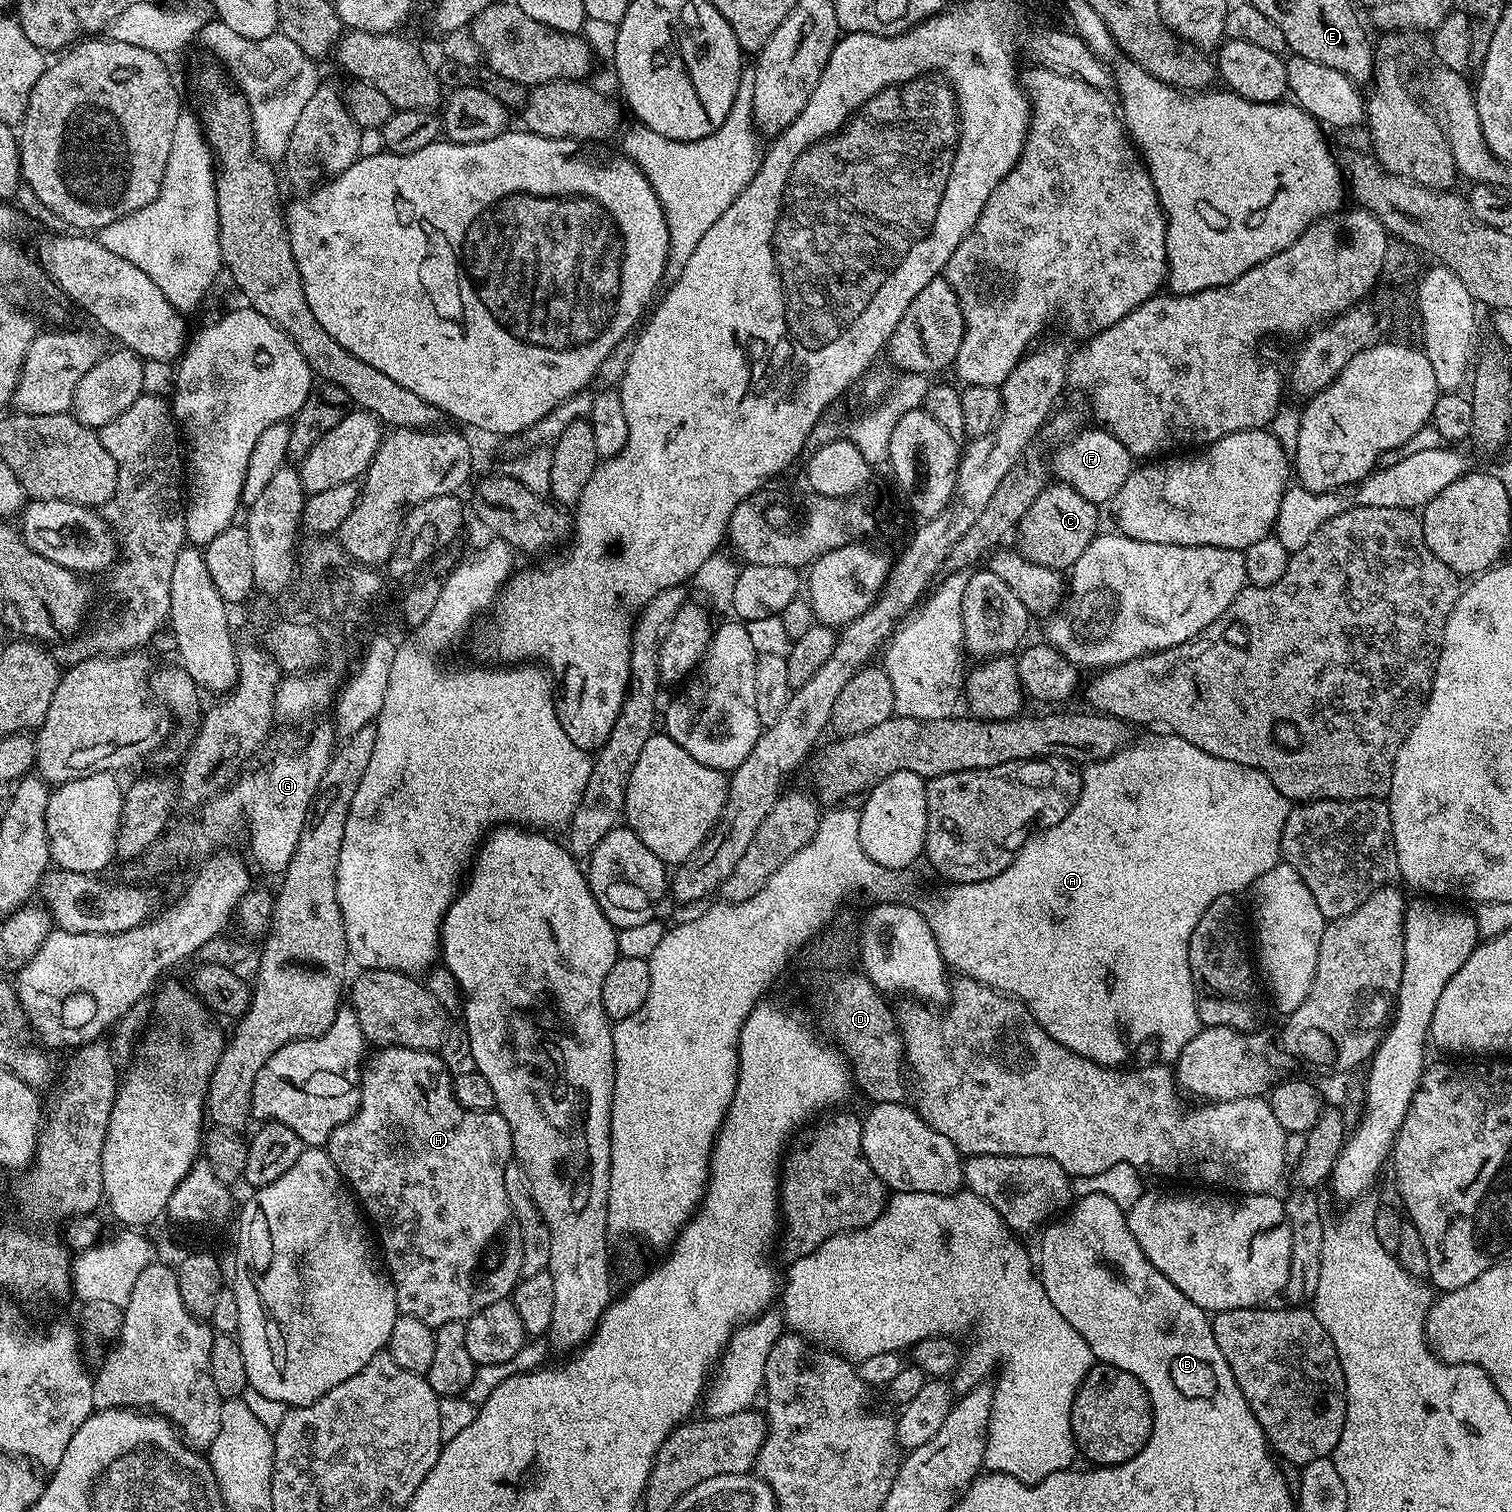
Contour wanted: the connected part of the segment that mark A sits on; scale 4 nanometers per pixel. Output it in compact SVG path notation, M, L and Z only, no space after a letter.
M1163 735L1152 736L1145 744L1129 743L1123 750L1116 752L1110 758L1089 763L1083 769L1080 782L1080 796L1070 810L1070 814L1066 814L1066 818L1062 818L1062 822L1051 824L1048 828L1039 829L1035 834L1029 836L1027 842L1012 857L1010 866L1006 866L1006 870L1002 870L1002 874L994 874L994 878L986 878L980 882L980 898L978 898L978 894L976 894L976 890L974 890L972 884L972 910L960 912L960 914L948 912L948 957L944 959L944 963L948 965L953 973L960 972L956 974L970 980L977 980L978 983L984 984L987 988L995 988L997 992L1002 992L1005 996L1016 997L1021 1004L1028 1006L1029 1012L1040 1023L1042 1030L1046 1030L1046 1034L1050 1034L1050 1038L1054 1038L1059 1044L1066 1046L1074 1054L1084 1056L1088 1060L1093 1060L1095 1064L1103 1064L1105 1066L1123 1065L1124 1048L1120 1045L1120 1024L1133 1036L1133 1041L1139 1042L1155 1037L1155 1040L1159 1044L1160 1056L1168 1062L1175 1061L1176 1057L1180 1055L1180 1052L1186 1046L1186 1042L1190 1042L1190 1038L1194 1038L1199 1034L1202 1025L1198 1018L1198 1010L1196 1009L1196 987L1192 981L1190 966L1188 965L1190 934L1198 922L1198 918L1204 913L1204 908L1210 906L1210 902L1214 902L1214 898L1240 894L1243 888L1244 891L1251 889L1253 882L1258 878L1262 878L1262 874L1266 874L1266 870L1274 870L1274 866L1281 863L1280 843L1282 842L1282 830L1284 829L1286 818L1293 810L1293 805L1287 798L1282 794L1278 794L1278 790L1274 790L1274 782L1270 782L1270 778L1266 778L1266 774L1262 774L1257 768L1242 766L1238 762L1226 762L1226 758L1214 758L1214 754L1206 754L1206 750L1198 750L1198 746L1186 742L1180 736Z

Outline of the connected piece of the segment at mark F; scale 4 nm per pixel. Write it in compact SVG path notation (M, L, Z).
M1092 426L1089 432L1087 430L1077 432L1075 436L1067 442L1061 443L1060 446L1061 448L1053 454L1052 460L1050 459L1051 475L1059 483L1069 484L1082 498L1086 498L1097 506L1103 506L1107 500L1108 503L1115 501L1116 495L1122 490L1122 486L1126 482L1126 478L1134 471L1134 457L1128 453L1126 446L1122 446L1122 442L1118 442L1118 438L1114 438L1099 426Z

